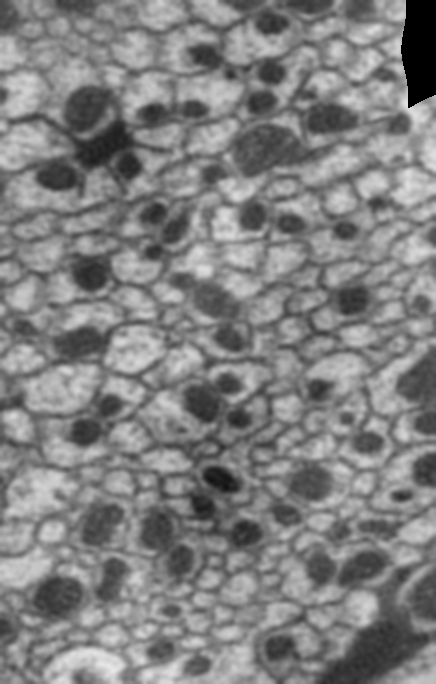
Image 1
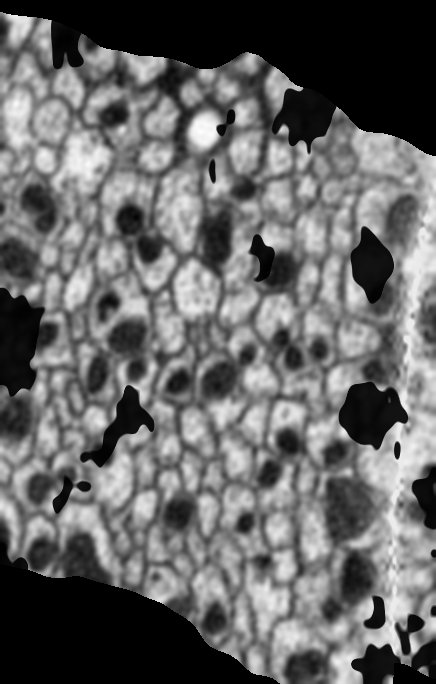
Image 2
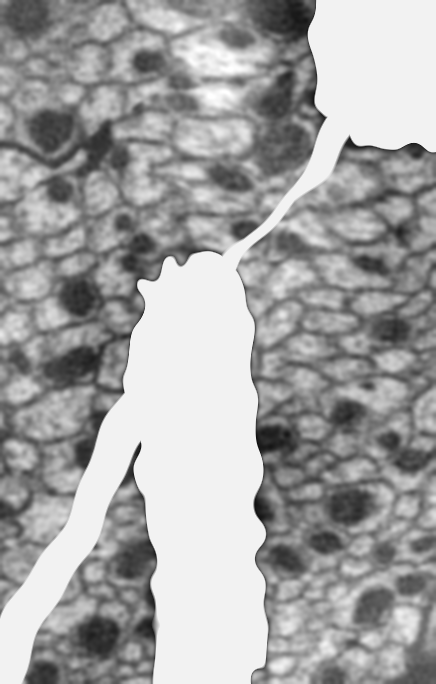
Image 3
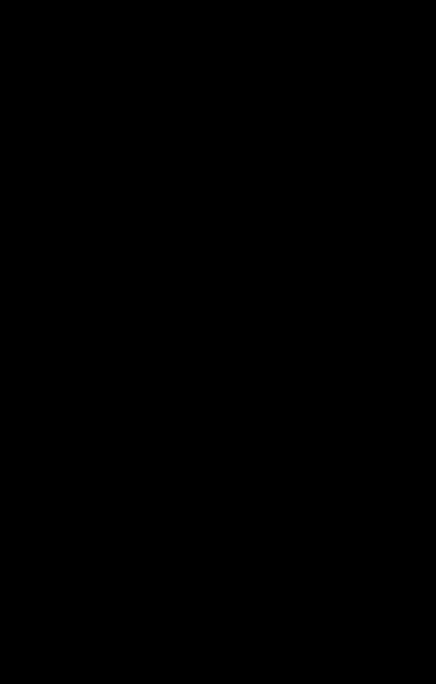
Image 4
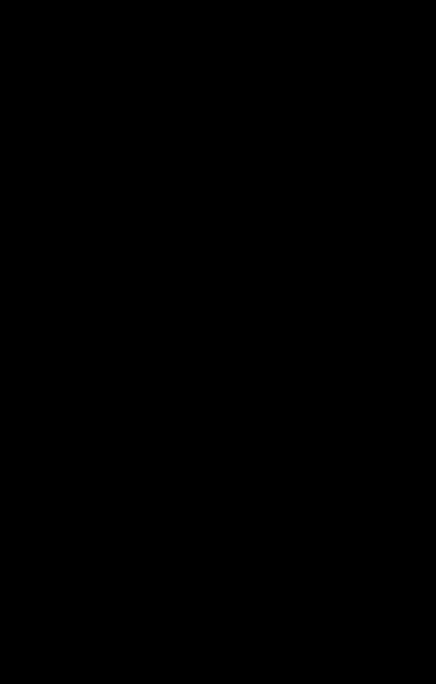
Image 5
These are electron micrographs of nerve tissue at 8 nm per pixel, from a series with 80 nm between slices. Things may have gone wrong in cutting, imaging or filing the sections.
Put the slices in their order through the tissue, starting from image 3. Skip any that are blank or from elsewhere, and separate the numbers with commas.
3, 2, 1

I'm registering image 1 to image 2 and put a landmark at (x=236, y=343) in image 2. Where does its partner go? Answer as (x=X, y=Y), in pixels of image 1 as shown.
(x=174, y=295)

